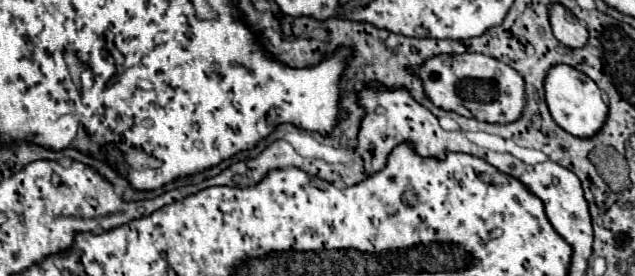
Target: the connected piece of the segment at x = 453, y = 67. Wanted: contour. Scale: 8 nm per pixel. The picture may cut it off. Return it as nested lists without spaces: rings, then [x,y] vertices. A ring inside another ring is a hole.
[[[438,55],[424,61],[424,65],[414,69],[414,73],[424,81],[426,95],[436,107],[454,111],[462,117],[474,117],[478,121],[502,125],[518,121],[526,107],[524,79],[520,77],[520,73],[488,55]]]

